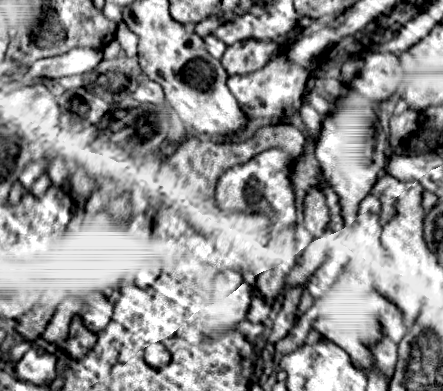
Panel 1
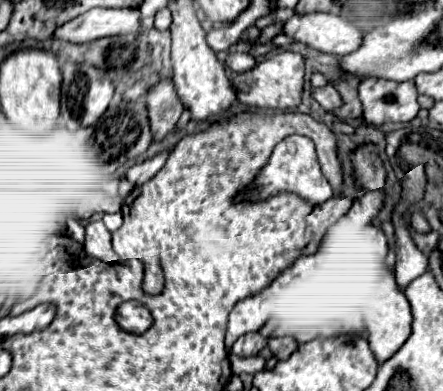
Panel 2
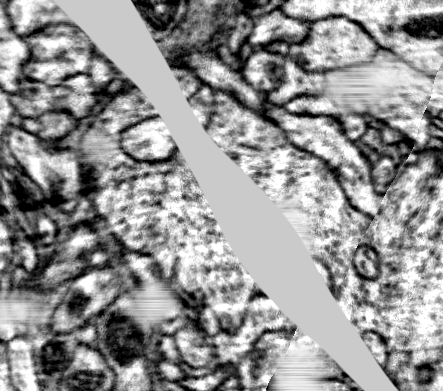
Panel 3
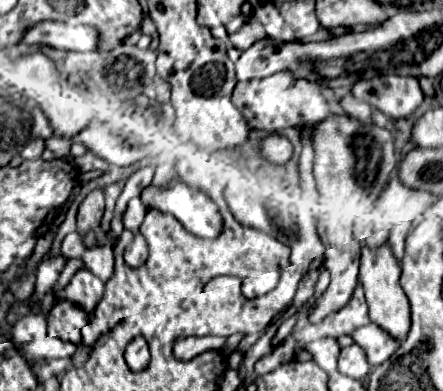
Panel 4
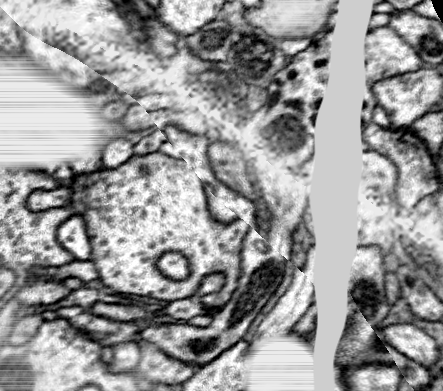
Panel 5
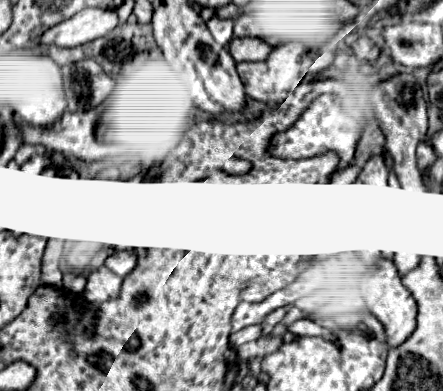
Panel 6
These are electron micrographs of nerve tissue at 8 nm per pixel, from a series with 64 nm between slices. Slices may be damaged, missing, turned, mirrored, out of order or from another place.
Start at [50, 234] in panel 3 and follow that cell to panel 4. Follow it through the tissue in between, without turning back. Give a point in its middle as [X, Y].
[426, 43]

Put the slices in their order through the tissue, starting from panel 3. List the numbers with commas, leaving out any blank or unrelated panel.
3, 2, 6, 1, 4, 5

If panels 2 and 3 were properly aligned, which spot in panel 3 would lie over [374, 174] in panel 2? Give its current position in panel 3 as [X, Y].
[181, 44]

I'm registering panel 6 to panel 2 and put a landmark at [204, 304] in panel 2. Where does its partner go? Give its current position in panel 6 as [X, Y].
[202, 314]

